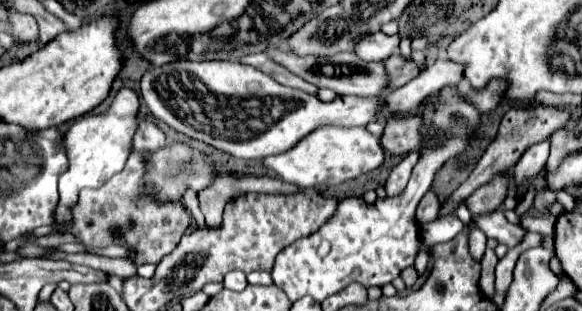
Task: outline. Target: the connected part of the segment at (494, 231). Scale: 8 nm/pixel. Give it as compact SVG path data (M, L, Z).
M502 207L496 209L496 211L484 213L484 215L472 215L472 223L474 223L478 229L482 229L488 237L498 239L498 243L504 243L506 247L514 247L516 243L520 243L522 237L524 237L524 233L526 233L522 227L512 225L512 223L504 217Z

